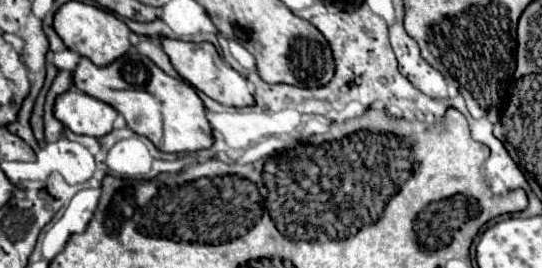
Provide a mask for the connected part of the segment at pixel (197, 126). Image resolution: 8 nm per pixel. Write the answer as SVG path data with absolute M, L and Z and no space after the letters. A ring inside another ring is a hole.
M132 47L124 57L116 59L108 67L96 67L90 59L82 57L74 71L74 85L86 95L112 105L126 119L134 133L150 139L160 151L200 151L212 147L214 143L212 127L206 119L206 109L196 89L182 79L166 75L148 57L140 55L136 47ZM156 89L162 89L162 93Z

